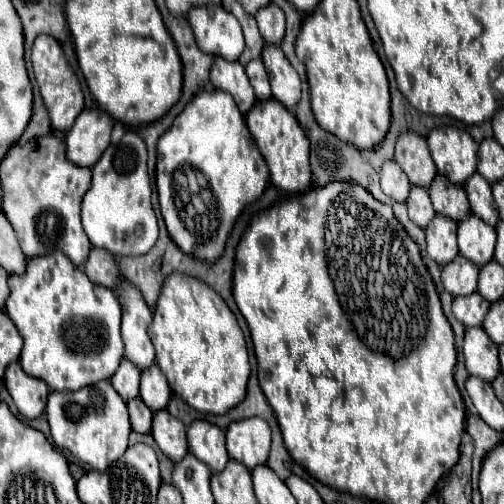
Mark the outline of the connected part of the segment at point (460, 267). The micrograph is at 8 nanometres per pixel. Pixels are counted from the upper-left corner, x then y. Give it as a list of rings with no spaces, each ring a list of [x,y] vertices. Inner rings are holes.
[[[457,256],[453,262],[445,264],[441,270],[443,288],[453,296],[473,294],[477,290],[477,274],[479,266],[469,262],[465,256]]]

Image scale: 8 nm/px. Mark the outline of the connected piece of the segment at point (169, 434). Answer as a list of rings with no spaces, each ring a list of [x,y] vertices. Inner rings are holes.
[[[159,410],[153,414],[153,426],[151,434],[157,442],[157,446],[173,460],[179,462],[183,454],[187,454],[187,434],[185,424],[171,416],[167,410]]]

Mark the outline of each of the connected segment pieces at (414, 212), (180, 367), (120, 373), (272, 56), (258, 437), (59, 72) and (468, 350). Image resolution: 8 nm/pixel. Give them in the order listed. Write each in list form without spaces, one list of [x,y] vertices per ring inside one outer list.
[[[411,186],[409,198],[405,204],[409,210],[409,218],[421,228],[425,228],[431,222],[431,218],[435,216],[429,194],[427,194],[427,190],[421,190],[421,186]]]
[[[169,274],[169,278],[165,278],[147,334],[157,352],[157,366],[161,368],[165,378],[169,378],[171,390],[195,410],[225,414],[231,406],[237,406],[237,402],[245,398],[245,386],[251,372],[245,336],[225,300],[213,288],[205,286],[199,278],[189,278],[187,274]]]
[[[125,358],[121,360],[119,368],[117,368],[115,374],[111,376],[113,388],[119,392],[119,396],[121,396],[125,402],[129,402],[129,400],[133,400],[133,398],[139,396],[139,376],[141,376],[139,368],[133,366],[133,362],[129,362],[129,360],[125,360]]]
[[[265,44],[263,52],[261,52],[261,60],[263,60],[269,80],[271,80],[273,98],[277,98],[289,110],[293,110],[301,98],[301,82],[299,82],[297,72],[285,58],[281,46]]]
[[[241,418],[227,428],[229,458],[253,470],[267,462],[271,446],[271,430],[263,418]]]
[[[47,34],[37,36],[37,40],[33,44],[31,62],[33,62],[33,74],[37,80],[39,92],[43,96],[43,104],[45,104],[49,120],[51,120],[51,128],[59,130],[59,132],[71,130],[73,122],[77,120],[77,114],[83,110],[83,92],[81,92],[77,76],[73,74],[59,42]]]
[[[467,328],[463,340],[463,356],[469,374],[491,382],[499,374],[497,346],[487,338],[483,328]]]

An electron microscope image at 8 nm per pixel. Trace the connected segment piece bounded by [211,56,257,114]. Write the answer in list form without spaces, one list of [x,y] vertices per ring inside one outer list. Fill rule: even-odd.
[[[215,56],[211,68],[211,84],[219,90],[229,92],[243,114],[247,114],[257,100],[249,84],[249,78],[245,74],[245,68],[239,62],[229,62],[221,56]]]

